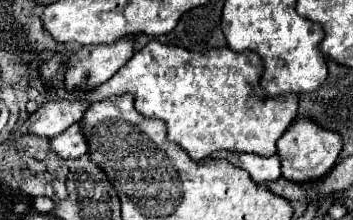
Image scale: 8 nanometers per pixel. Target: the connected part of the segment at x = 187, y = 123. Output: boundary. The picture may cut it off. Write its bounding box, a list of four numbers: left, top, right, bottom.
[24,41,300,161]

